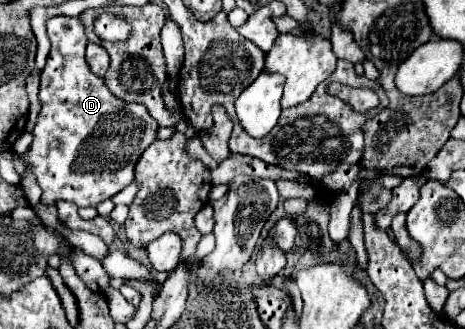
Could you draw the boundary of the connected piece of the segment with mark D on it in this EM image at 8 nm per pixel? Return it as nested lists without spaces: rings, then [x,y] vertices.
[[[55,16],[46,21],[48,37],[52,41],[52,49],[46,61],[46,67],[42,71],[40,81],[40,105],[42,111],[38,115],[38,123],[32,131],[34,141],[26,157],[20,157],[26,165],[34,165],[34,175],[38,183],[42,185],[42,203],[54,205],[56,201],[72,201],[78,207],[96,207],[104,199],[110,199],[112,195],[120,193],[124,187],[128,187],[134,181],[134,165],[140,159],[140,155],[156,141],[158,123],[146,107],[138,103],[126,103],[110,93],[110,89],[104,85],[104,79],[96,77],[86,59],[84,49],[88,45],[88,39],[84,35],[84,27],[74,17]]]

